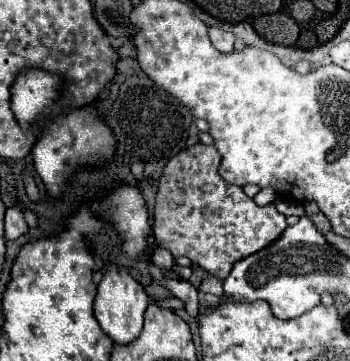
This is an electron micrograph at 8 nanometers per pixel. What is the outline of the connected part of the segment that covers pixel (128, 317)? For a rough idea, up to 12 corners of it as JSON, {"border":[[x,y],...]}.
{"border":[[108,263],[94,315],[114,343],[134,341],[148,307],[144,287]]}

